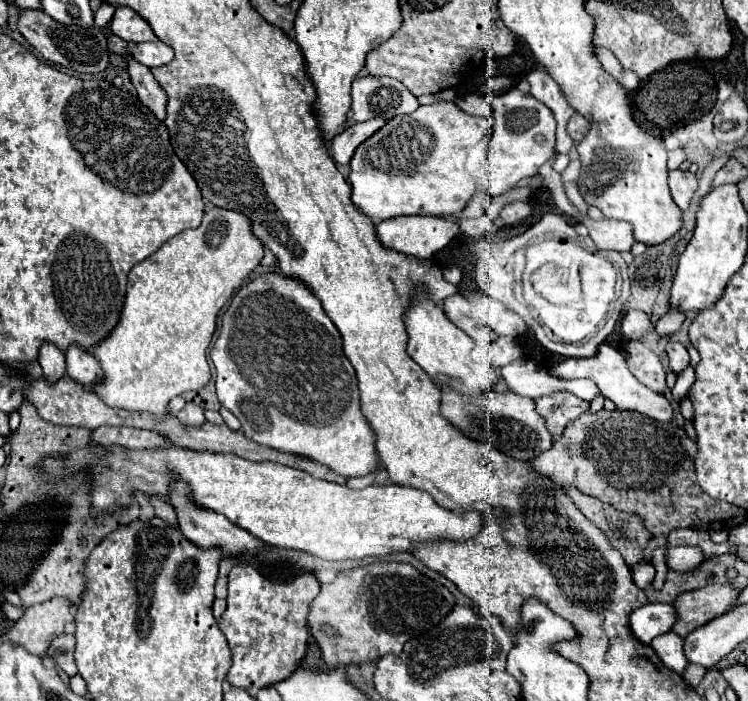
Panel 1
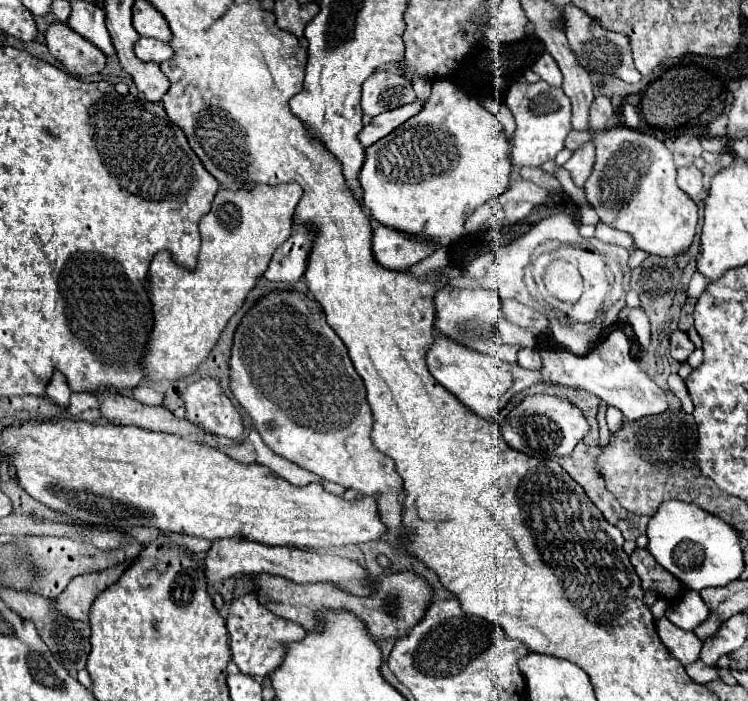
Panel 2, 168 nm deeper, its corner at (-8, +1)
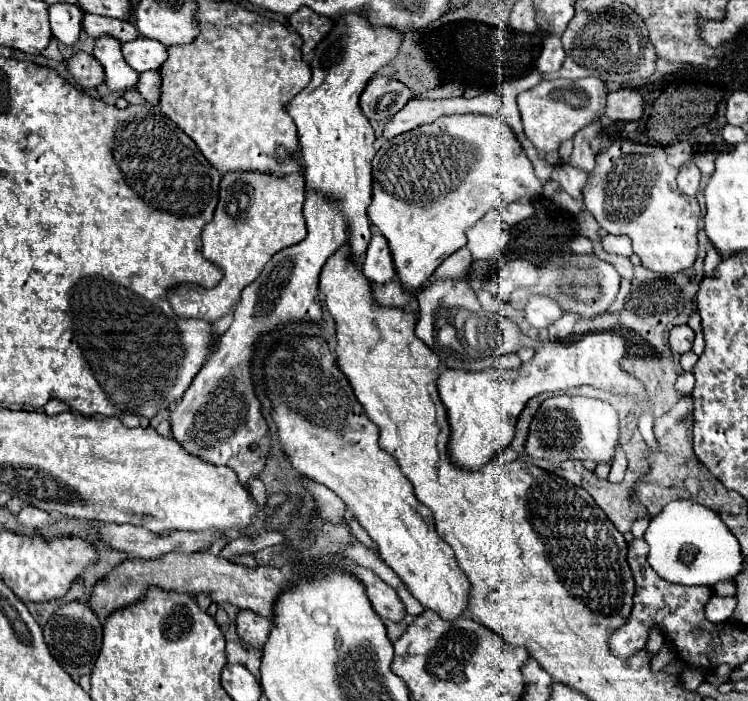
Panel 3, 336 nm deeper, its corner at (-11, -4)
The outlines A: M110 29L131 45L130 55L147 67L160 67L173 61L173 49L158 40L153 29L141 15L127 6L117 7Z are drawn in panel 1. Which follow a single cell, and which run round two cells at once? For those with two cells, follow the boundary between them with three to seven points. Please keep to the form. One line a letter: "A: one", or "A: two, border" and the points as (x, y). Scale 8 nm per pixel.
A: two, border (158, 40), (137, 42), (131, 45)

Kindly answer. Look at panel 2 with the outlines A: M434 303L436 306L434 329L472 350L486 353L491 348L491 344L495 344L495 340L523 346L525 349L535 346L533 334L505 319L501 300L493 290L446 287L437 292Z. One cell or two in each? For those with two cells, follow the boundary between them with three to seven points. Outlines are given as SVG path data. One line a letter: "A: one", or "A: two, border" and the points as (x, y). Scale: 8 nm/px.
A: one

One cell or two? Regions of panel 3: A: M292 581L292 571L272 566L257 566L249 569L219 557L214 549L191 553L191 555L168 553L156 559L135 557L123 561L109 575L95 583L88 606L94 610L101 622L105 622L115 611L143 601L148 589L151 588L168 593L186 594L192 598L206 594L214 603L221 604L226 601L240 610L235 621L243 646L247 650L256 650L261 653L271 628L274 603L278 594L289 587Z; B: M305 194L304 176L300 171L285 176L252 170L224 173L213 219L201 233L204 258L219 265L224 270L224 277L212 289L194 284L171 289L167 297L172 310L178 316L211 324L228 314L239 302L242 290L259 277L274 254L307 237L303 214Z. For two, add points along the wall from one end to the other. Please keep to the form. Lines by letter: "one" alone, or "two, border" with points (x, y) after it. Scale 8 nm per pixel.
A: two, border (240, 610), (248, 609), (260, 616), (270, 618)
B: one

